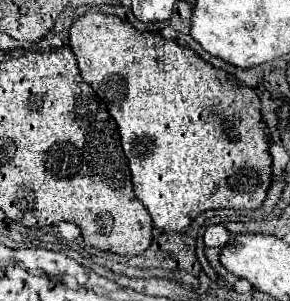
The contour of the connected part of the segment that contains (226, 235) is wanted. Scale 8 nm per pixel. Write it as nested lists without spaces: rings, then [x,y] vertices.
[[[212,224],[206,228],[206,234],[204,234],[206,246],[226,246],[228,240],[230,240],[230,232],[226,230],[226,226]]]

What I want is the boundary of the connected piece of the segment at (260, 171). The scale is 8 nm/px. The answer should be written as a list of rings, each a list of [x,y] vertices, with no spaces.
[[[90,10],[84,16],[80,16],[70,30],[70,46],[76,54],[82,78],[86,84],[94,88],[94,92],[104,100],[110,116],[116,120],[120,136],[122,136],[122,148],[128,158],[130,170],[132,170],[132,184],[134,184],[134,194],[136,198],[146,206],[146,210],[152,216],[152,222],[158,230],[164,232],[186,232],[190,222],[200,216],[206,210],[212,208],[234,208],[234,210],[256,210],[262,206],[262,192],[264,188],[270,186],[270,166],[272,166],[272,156],[270,156],[270,138],[266,134],[266,124],[262,124],[262,104],[258,94],[244,86],[240,88],[238,82],[228,78],[228,72],[214,68],[210,62],[204,62],[198,54],[194,54],[190,48],[182,48],[174,40],[166,40],[160,34],[148,34],[148,32],[138,32],[134,30],[128,22],[122,22],[116,16],[106,16],[102,12]]]

